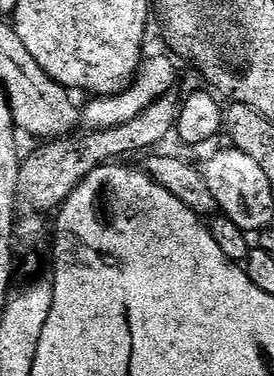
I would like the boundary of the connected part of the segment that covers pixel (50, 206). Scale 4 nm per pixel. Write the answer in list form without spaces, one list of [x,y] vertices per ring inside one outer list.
[[[177,95],[161,96],[155,104],[150,106],[148,110],[144,110],[144,114],[136,114],[136,118],[132,118],[132,122],[124,122],[124,126],[116,126],[115,128],[107,128],[105,130],[94,130],[90,136],[78,136],[73,138],[59,138],[51,142],[38,146],[30,157],[23,159],[18,166],[18,199],[22,204],[26,203],[30,207],[29,211],[34,214],[53,213],[61,208],[65,200],[72,194],[72,190],[76,190],[76,186],[80,182],[84,182],[84,178],[88,178],[88,174],[92,174],[92,170],[101,168],[102,165],[111,162],[121,161],[122,156],[130,156],[133,152],[145,153],[147,150],[154,150],[161,140],[166,140],[178,127],[178,119],[182,110],[181,99],[176,98]]]

